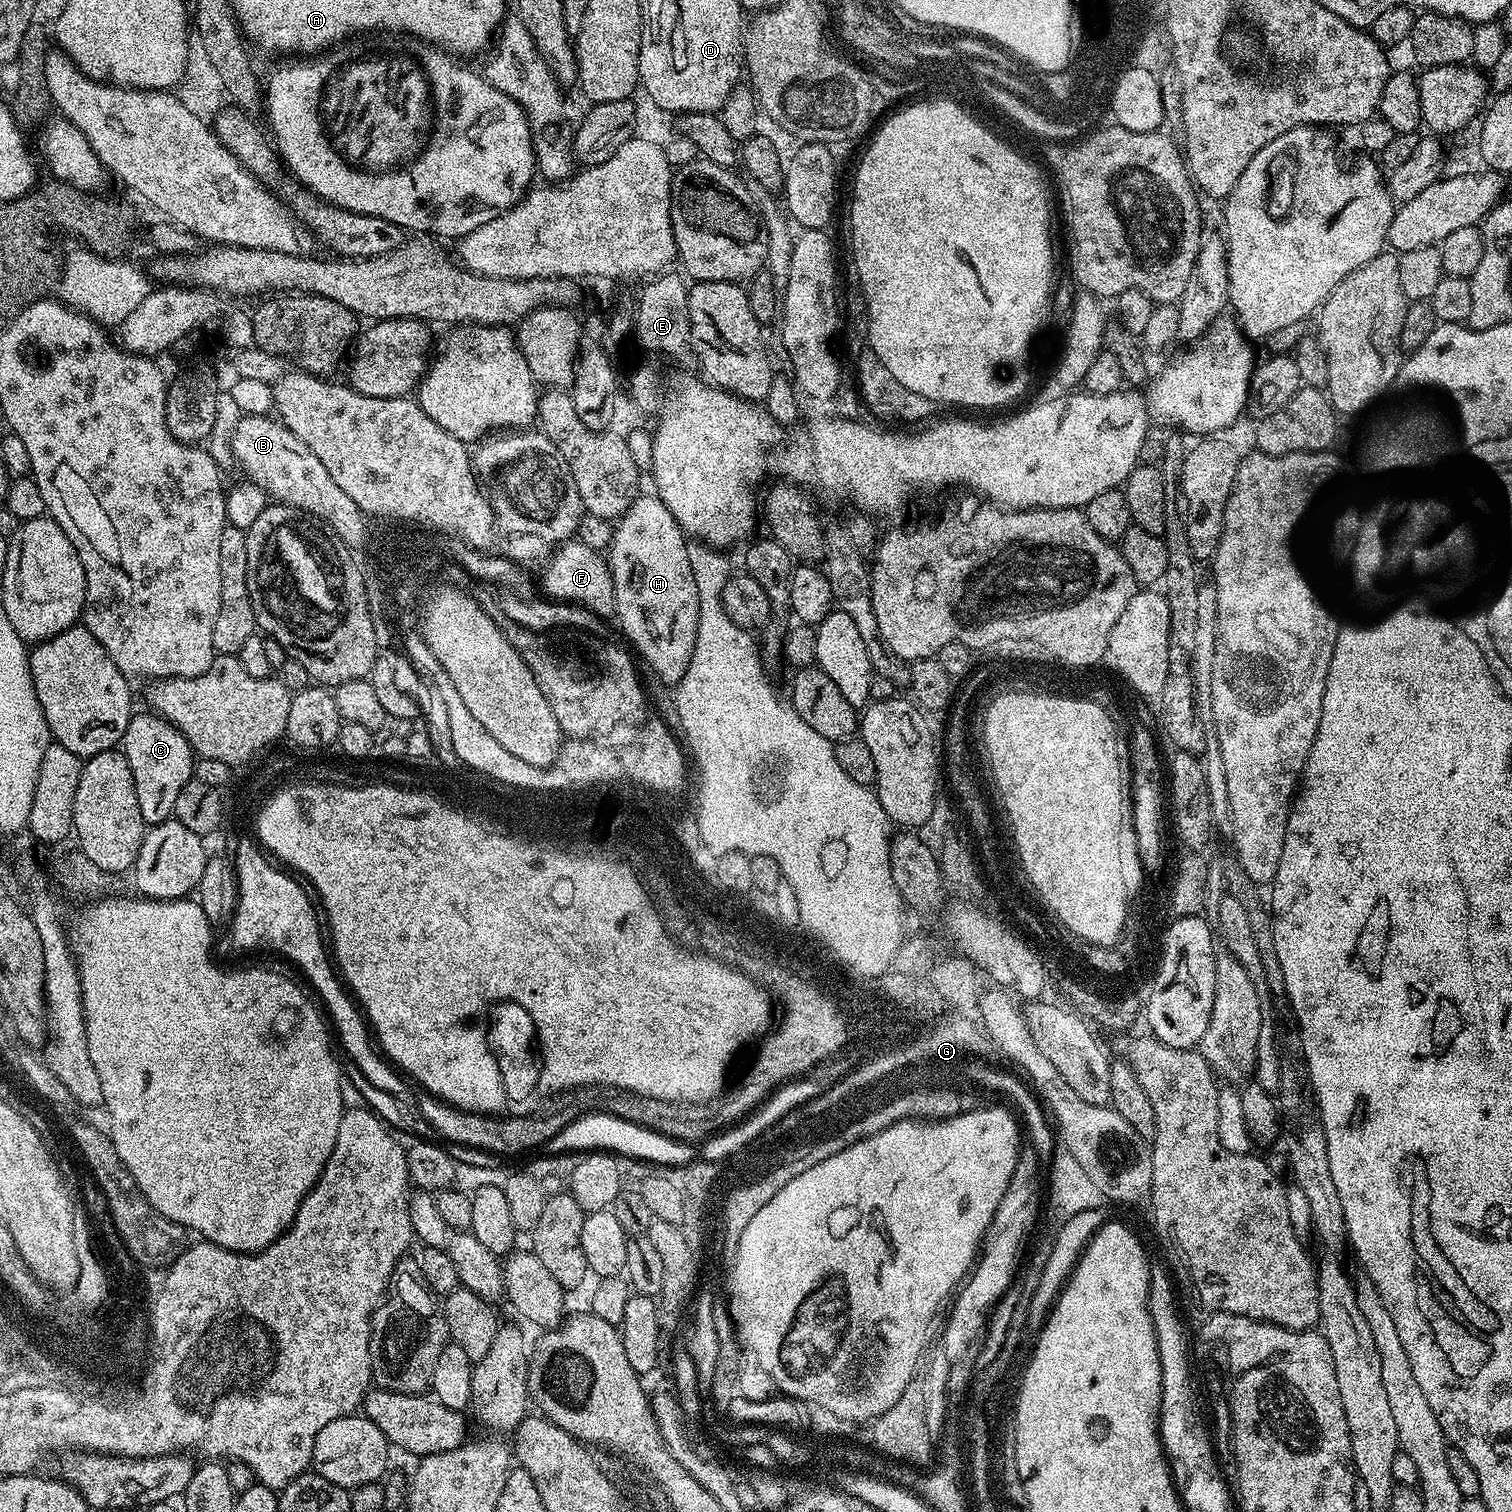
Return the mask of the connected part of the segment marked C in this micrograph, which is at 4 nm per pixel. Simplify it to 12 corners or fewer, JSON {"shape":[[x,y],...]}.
{"shape":[[137,711],[122,751],[145,825],[172,816],[193,779],[190,742]]}

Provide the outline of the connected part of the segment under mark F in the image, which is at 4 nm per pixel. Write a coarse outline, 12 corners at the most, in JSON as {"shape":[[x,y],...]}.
{"shape":[[581,540],[560,544],[538,588],[615,617],[607,559]]}

